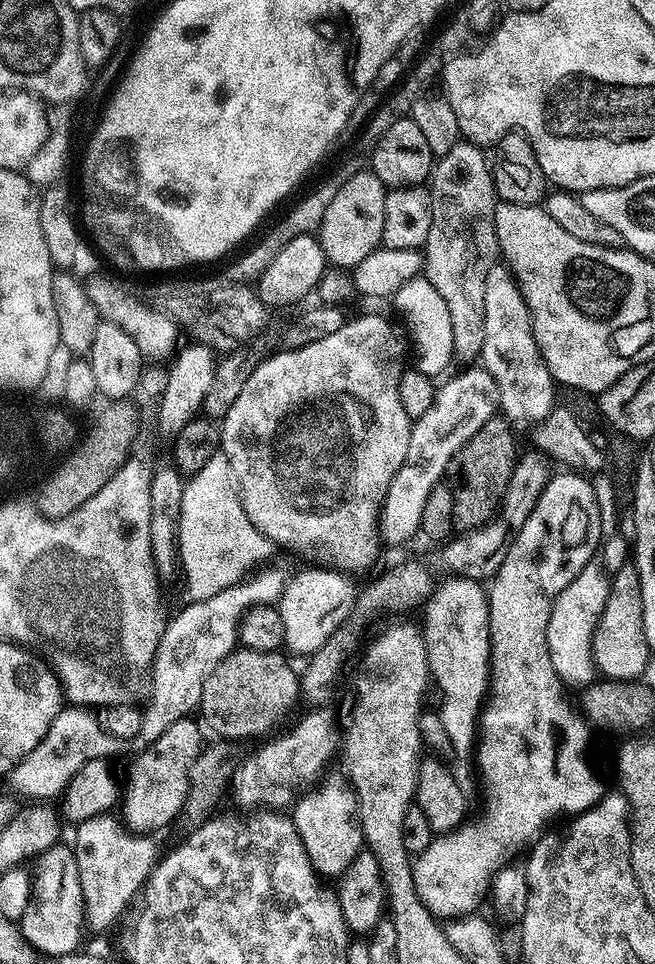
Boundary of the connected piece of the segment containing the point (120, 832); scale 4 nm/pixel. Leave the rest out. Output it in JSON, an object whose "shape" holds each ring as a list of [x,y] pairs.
{"shape":[[[105,814],[95,816],[89,820],[75,825],[76,844],[74,851],[78,862],[78,878],[82,882],[82,898],[84,899],[84,918],[89,929],[104,932],[116,924],[116,919],[128,908],[132,899],[137,899],[138,893],[143,889],[148,875],[156,867],[158,851],[151,835],[135,832],[124,822],[119,815]]]}

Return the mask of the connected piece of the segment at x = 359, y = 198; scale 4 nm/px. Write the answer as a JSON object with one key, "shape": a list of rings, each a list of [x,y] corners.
{"shape":[[[356,170],[342,186],[342,190],[334,194],[330,206],[326,206],[326,214],[318,229],[318,239],[329,265],[355,270],[362,258],[366,258],[366,254],[374,254],[374,250],[381,247],[382,225],[386,223],[387,193],[388,189],[378,174],[371,170]]]}

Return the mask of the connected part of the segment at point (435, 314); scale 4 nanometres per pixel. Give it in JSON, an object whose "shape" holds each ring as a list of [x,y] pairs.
{"shape":[[[421,274],[396,291],[394,303],[400,311],[401,318],[404,319],[403,327],[406,329],[407,339],[411,347],[412,344],[416,347],[415,368],[433,378],[443,377],[449,371],[447,368],[451,366],[452,358],[454,359],[454,333],[445,299],[438,294],[438,290],[430,284],[427,277]]]}

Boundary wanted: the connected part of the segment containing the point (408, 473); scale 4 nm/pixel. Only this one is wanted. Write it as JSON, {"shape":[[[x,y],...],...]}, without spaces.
{"shape":[[[482,366],[468,368],[457,376],[449,375],[436,390],[434,406],[412,421],[410,450],[406,450],[406,464],[394,474],[388,487],[388,496],[382,509],[382,530],[392,534],[400,532],[398,538],[404,542],[420,532],[422,509],[433,486],[445,479],[452,463],[452,455],[463,444],[470,442],[486,422],[493,419],[500,395],[492,375]]]}

